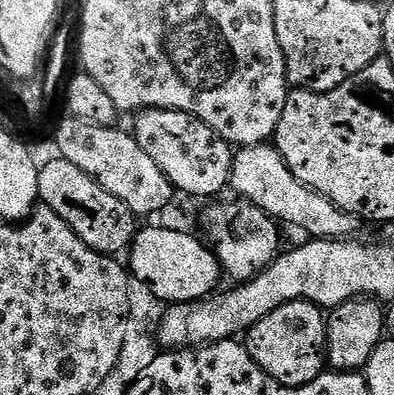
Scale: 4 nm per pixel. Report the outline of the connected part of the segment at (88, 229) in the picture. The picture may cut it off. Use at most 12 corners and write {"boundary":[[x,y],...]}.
{"boundary":[[58,155],[40,201],[86,247],[120,255],[138,221],[126,203]]}

